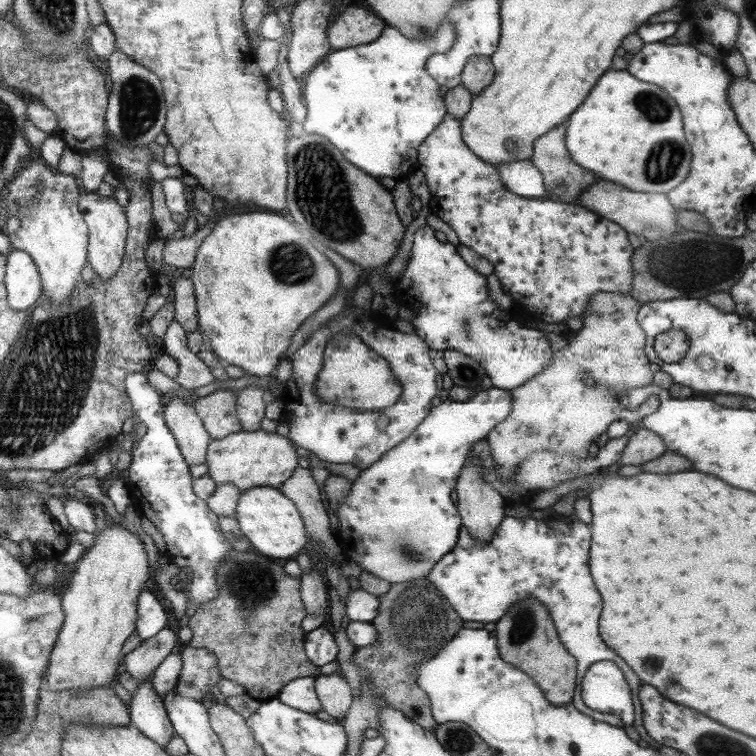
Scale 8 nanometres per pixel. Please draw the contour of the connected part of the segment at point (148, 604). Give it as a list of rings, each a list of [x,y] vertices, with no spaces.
[[[150,590],[140,592],[138,614],[139,620],[136,623],[136,631],[140,640],[148,640],[156,636],[166,626],[168,618],[164,606],[159,602],[160,595]]]

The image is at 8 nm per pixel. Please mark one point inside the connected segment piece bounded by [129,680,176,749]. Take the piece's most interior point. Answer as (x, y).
(148, 712)

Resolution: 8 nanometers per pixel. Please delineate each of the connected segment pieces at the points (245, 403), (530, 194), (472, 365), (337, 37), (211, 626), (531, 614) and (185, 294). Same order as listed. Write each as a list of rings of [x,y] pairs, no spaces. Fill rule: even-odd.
[[[248,386],[237,391],[239,398],[239,418],[244,431],[257,431],[260,422],[265,417],[266,402],[264,402],[264,388]]]
[[[530,159],[500,163],[494,167],[500,172],[504,186],[514,194],[531,199],[547,196],[543,174]]]
[[[445,350],[444,360],[447,365],[447,374],[453,384],[467,389],[470,398],[474,398],[482,389],[482,379],[486,377],[485,371],[470,356],[457,350]]]
[[[347,1],[344,12],[328,27],[328,40],[334,50],[374,42],[383,35],[387,24],[368,9]]]
[[[252,549],[252,552],[228,551],[226,557],[220,559],[218,567],[220,593],[216,599],[208,601],[189,618],[189,627],[193,637],[188,643],[192,648],[208,649],[218,658],[218,672],[222,677],[233,680],[245,688],[245,693],[259,701],[277,698],[284,685],[296,678],[321,675],[320,667],[312,664],[304,653],[306,633],[303,629],[303,618],[307,609],[302,599],[302,579],[288,575],[282,566]]]
[[[528,596],[508,608],[508,613],[496,622],[499,653],[512,666],[523,670],[543,689],[548,702],[564,706],[572,702],[578,683],[578,660],[563,645],[551,612],[542,602]]]
[[[189,274],[174,280],[172,302],[175,307],[175,319],[186,332],[194,332],[198,324],[198,305],[195,298],[195,288]]]

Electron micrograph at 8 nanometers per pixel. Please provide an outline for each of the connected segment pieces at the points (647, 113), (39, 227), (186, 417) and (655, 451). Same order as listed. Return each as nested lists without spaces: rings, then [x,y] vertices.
[[[624,67],[607,70],[595,88],[592,94],[588,94],[588,102],[584,102],[584,106],[580,105],[575,110],[576,114],[568,118],[566,143],[572,159],[600,176],[602,180],[615,182],[632,191],[664,194],[675,189],[680,182],[686,181],[690,176],[688,170],[692,154],[690,144],[684,138],[683,114],[675,99],[671,95],[668,96],[659,86],[637,79]]]
[[[27,161],[22,169],[16,173],[16,178],[9,184],[6,204],[10,215],[18,216],[23,223],[15,234],[8,235],[12,248],[24,250],[31,254],[43,275],[45,299],[55,304],[67,304],[74,293],[74,289],[84,282],[81,278],[86,264],[89,262],[91,246],[91,226],[84,217],[81,197],[85,189],[81,180],[75,175],[68,175],[55,170],[47,162]]]
[[[172,397],[164,412],[164,421],[175,435],[186,462],[192,466],[205,463],[208,446],[213,438],[196,414],[194,406],[184,404],[180,397]]]
[[[641,428],[628,441],[627,448],[624,449],[621,462],[638,466],[654,460],[667,452],[667,444],[662,442],[664,438],[648,428]]]

